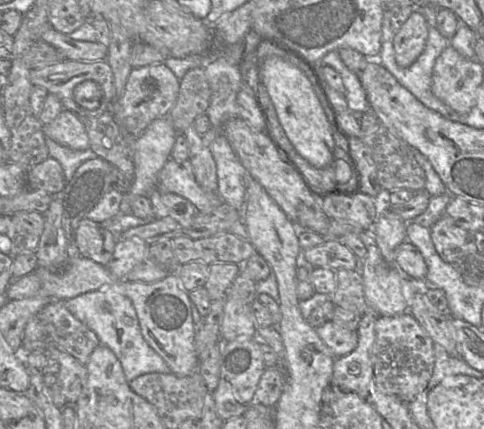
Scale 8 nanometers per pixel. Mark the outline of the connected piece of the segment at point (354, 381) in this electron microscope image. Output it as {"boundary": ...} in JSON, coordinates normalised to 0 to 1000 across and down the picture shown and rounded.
{"boundary":[[[760,716],[760,723],[746,737],[738,762],[738,804],[723,823],[696,832],[688,846],[684,895],[707,911],[740,918],[758,932],[771,907],[771,846],[769,811],[775,797],[775,751],[779,741],[775,725]]]}

